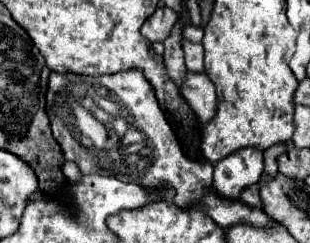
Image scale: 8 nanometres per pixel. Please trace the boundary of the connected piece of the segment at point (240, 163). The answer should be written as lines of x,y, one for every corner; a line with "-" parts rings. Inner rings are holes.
241,149
231,157
217,163
213,173
213,189
219,189
223,197
239,197
239,193
261,179
263,151

